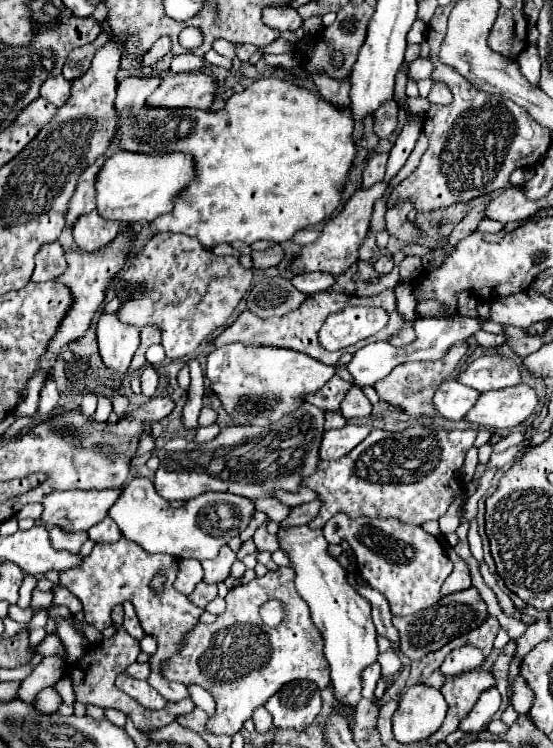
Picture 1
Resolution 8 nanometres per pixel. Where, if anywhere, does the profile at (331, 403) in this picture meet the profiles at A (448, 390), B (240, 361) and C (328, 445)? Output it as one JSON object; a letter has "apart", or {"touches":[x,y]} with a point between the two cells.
{"A":"apart","B":{"touches":[321,387]},"C":"apart"}

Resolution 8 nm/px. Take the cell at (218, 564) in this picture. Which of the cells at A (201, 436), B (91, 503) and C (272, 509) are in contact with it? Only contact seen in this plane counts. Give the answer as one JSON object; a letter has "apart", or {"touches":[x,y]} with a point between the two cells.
{"A":"apart","B":"apart","C":"apart"}

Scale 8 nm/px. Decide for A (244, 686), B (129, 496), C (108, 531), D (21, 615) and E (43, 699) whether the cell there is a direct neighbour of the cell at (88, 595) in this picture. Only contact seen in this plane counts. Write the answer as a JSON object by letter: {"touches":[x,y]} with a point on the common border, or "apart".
{"A":{"touches":[173,655]},"B":{"touches":[149,552]},"C":{"touches":[108,542]},"D":"apart","E":"apart"}

